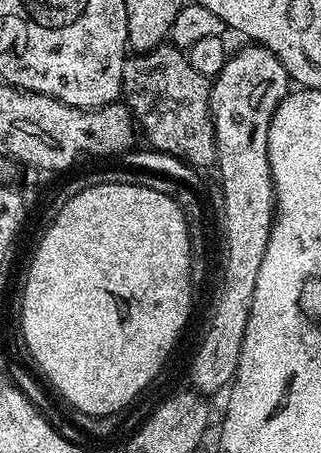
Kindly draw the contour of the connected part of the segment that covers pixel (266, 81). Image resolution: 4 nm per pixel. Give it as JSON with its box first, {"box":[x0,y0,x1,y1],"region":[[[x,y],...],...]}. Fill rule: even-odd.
{"box":[191,46,289,394],"region":[[[247,46],[244,52],[239,52],[228,59],[227,65],[221,70],[219,76],[214,77],[211,86],[211,117],[215,127],[215,141],[217,142],[217,169],[219,168],[219,180],[223,183],[223,236],[227,239],[227,261],[223,264],[223,285],[219,288],[219,297],[215,300],[215,313],[211,316],[211,325],[207,328],[207,333],[203,336],[203,341],[199,344],[199,349],[195,352],[195,357],[191,360],[191,380],[194,391],[200,394],[207,392],[222,393],[235,379],[237,362],[241,354],[241,342],[245,338],[245,326],[249,322],[249,314],[253,306],[253,290],[257,290],[257,274],[261,270],[261,258],[265,258],[265,246],[269,246],[269,234],[271,233],[271,223],[275,221],[275,187],[271,177],[271,167],[269,166],[269,126],[273,114],[277,110],[280,102],[287,97],[289,91],[289,77],[285,66],[269,51],[268,48],[258,46]]]}

